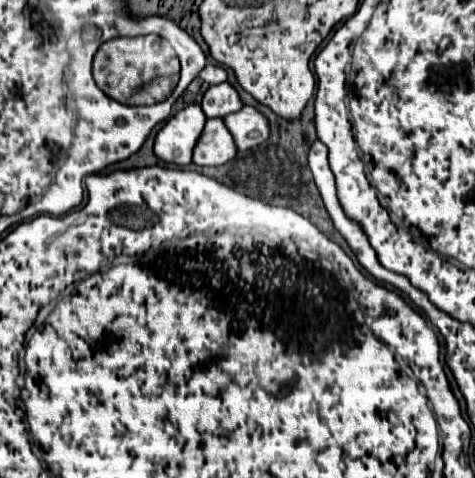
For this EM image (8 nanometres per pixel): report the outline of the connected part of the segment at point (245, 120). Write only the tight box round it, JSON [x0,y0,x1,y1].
[224,106,268,150]

